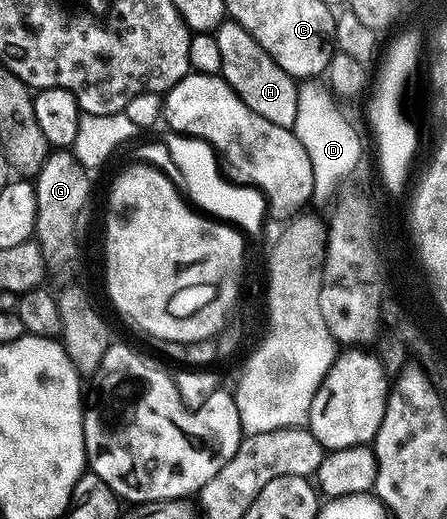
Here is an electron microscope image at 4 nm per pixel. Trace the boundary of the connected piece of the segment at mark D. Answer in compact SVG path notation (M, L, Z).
M307 81L300 86L297 97L297 121L293 130L309 153L309 165L313 165L315 182L314 198L318 200L336 194L344 177L352 172L357 157L365 150L365 143L359 140L354 125L343 116L336 96L332 95L326 86L314 87L315 85L314 82Z

